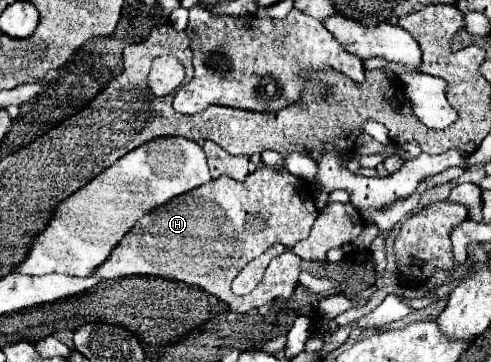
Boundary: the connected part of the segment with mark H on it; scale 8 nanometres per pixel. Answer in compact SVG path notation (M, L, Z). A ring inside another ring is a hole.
M267 165L247 175L243 181L219 177L147 213L93 275L103 279L131 275L171 279L173 275L177 281L185 281L187 285L195 285L215 295L225 303L227 313L249 313L251 309L259 311L265 303L279 297L289 299L297 285L301 259L289 249L309 235L311 225L319 215L309 191L311 189L303 179L297 179L289 171L273 171ZM275 243L283 243L287 253L269 263L265 279L257 285L255 293L235 297L231 281L251 259L265 253Z

